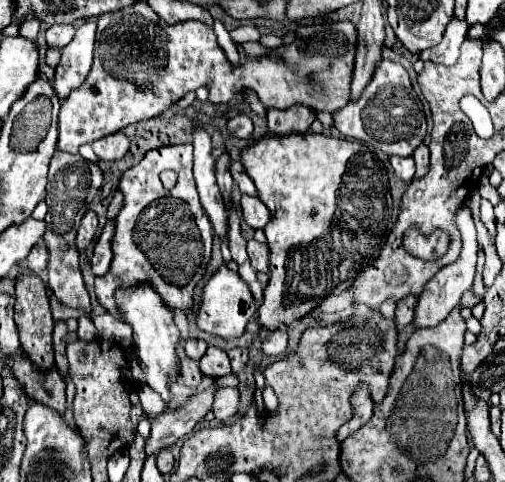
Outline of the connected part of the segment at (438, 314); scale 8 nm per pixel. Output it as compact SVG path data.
M466 203L460 205L458 213L454 213L458 231L460 231L460 239L462 239L462 251L458 255L458 261L442 267L424 287L424 291L420 293L420 299L416 301L414 307L414 321L412 325L416 329L422 327L434 327L438 325L438 321L446 319L448 313L454 309L454 305L458 305L462 293L474 283L474 273L476 273L476 253L478 253L478 243L476 243L476 229L474 229L474 221L472 221L472 213L468 209Z

